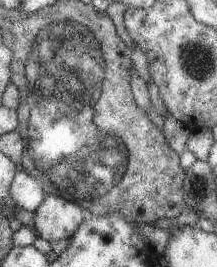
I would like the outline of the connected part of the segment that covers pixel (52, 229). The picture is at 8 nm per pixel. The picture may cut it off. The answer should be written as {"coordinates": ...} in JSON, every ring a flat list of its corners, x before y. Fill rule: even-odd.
{"coordinates":[[55,194,44,196,41,206,34,212,34,226,39,237,47,242,69,240,90,215,76,202,67,202]]}

